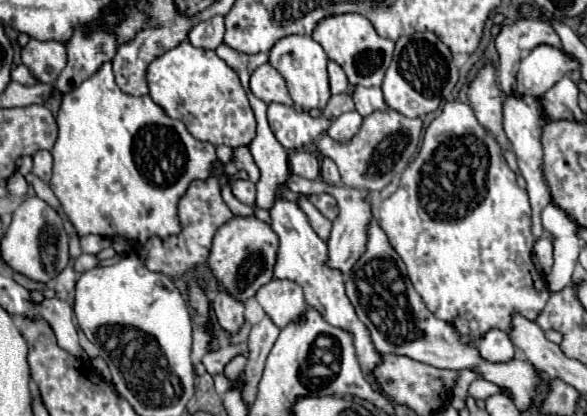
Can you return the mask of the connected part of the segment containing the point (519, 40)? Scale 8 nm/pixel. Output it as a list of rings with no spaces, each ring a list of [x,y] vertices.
[[[517,19],[511,25],[501,25],[501,31],[495,35],[495,49],[499,53],[499,83],[507,95],[515,91],[515,69],[517,69],[519,59],[525,57],[533,47],[537,47],[541,43],[561,47],[561,39],[549,23],[531,21],[531,19]]]

